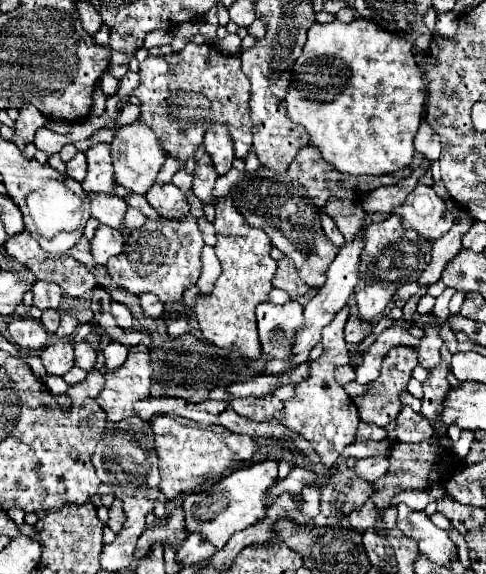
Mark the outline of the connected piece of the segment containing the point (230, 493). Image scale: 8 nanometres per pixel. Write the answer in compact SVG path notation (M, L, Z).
M262 461L240 469L220 483L214 483L210 489L200 493L186 495L182 509L186 513L186 529L188 533L200 533L206 541L210 541L216 549L222 549L232 533L246 529L254 521L266 515L266 489L274 485L276 479L276 461Z

